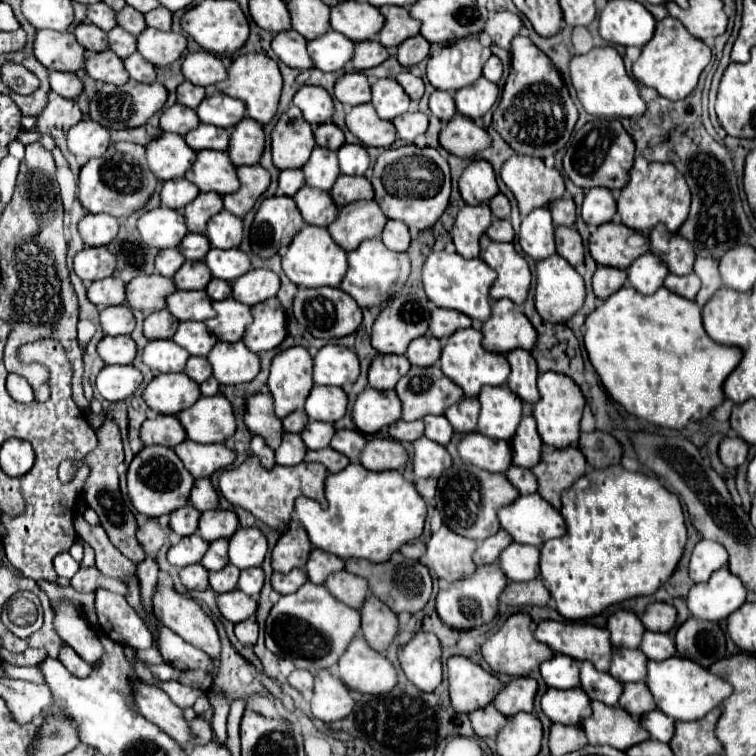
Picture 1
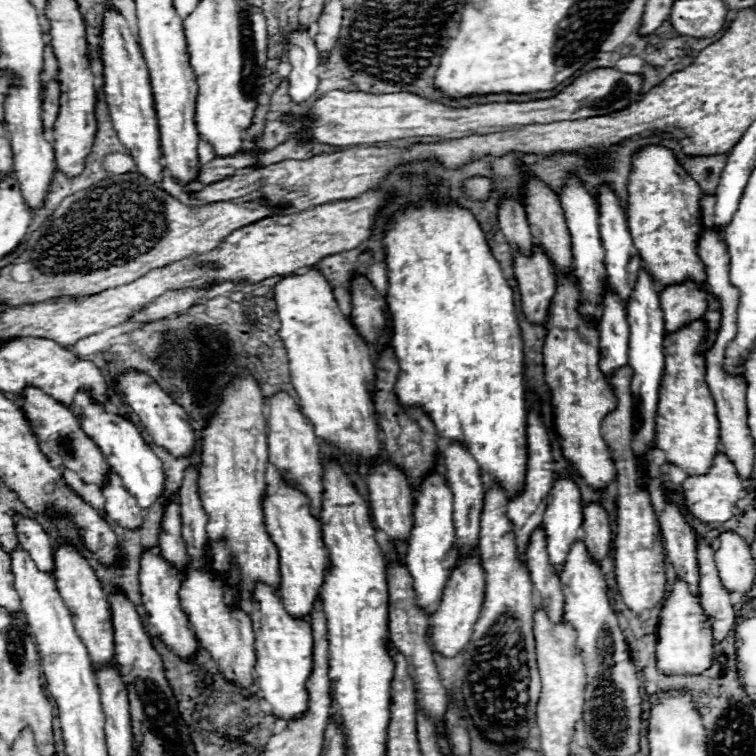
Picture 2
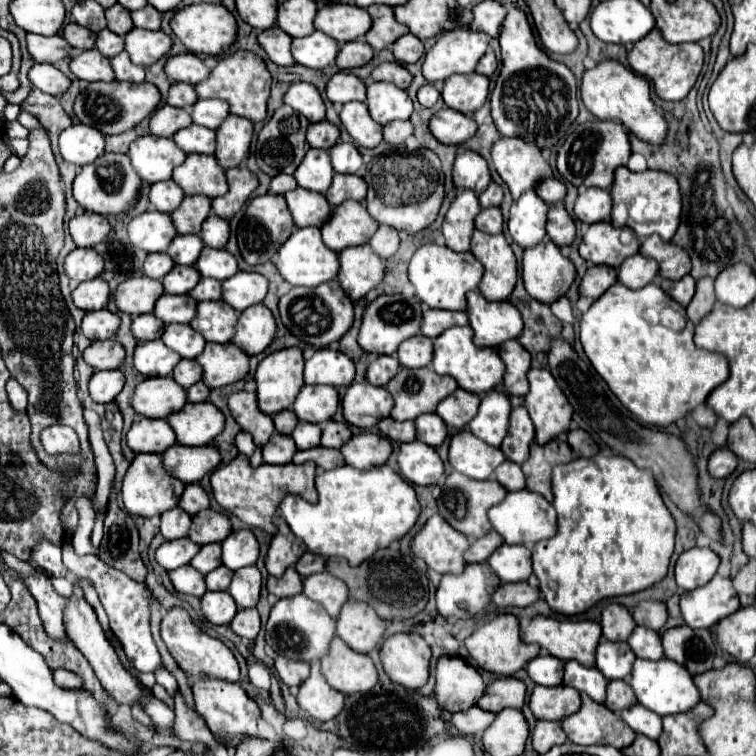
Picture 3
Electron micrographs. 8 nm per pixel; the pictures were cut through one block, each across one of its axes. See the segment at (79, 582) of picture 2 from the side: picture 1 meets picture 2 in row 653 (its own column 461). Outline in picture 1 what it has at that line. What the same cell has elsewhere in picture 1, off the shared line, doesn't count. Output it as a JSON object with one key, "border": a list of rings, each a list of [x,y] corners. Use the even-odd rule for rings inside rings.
{"border":[[[478,78],[472,86],[460,88],[454,94],[456,110],[472,120],[482,118],[498,98],[498,86],[488,82],[486,78]]]}

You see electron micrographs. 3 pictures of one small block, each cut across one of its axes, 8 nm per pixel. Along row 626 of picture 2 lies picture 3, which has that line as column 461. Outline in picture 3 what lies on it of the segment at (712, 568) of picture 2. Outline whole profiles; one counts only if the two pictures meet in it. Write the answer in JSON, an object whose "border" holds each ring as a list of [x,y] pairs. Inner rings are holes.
{"border":[[[472,706],[466,712],[452,714],[452,724],[464,736],[478,736],[478,734],[482,734],[494,722],[494,718],[496,718],[496,714],[484,712],[482,708]]]}

